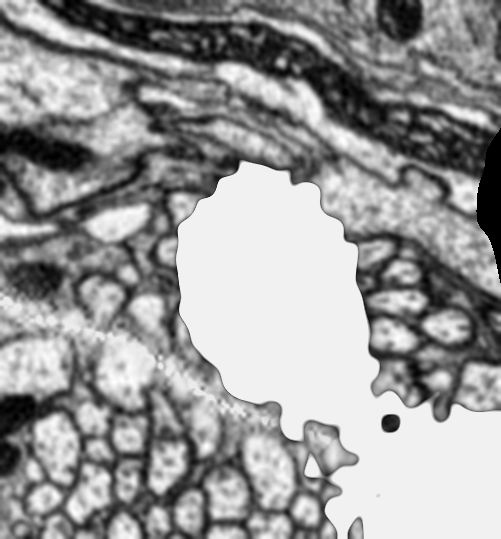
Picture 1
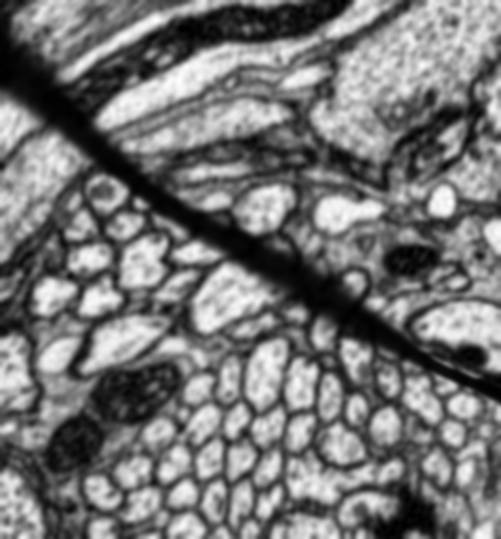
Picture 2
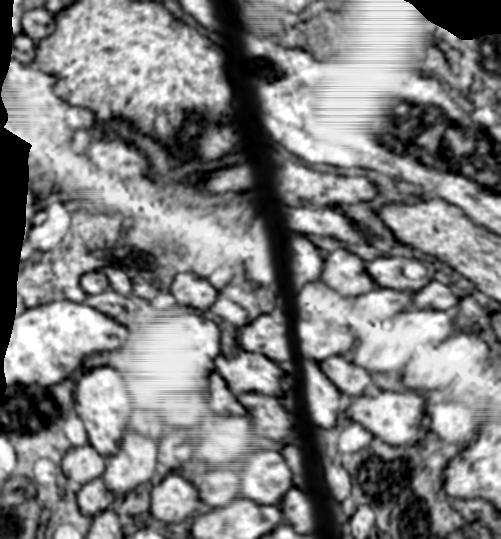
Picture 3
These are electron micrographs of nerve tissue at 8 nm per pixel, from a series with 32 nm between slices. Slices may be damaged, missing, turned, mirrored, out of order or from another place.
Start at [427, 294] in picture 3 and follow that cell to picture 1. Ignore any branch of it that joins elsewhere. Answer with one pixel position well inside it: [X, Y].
[400, 274]

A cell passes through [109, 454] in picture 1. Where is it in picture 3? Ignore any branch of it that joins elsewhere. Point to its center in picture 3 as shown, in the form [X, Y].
[150, 426]

